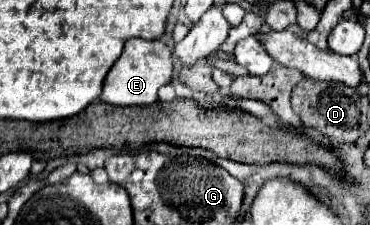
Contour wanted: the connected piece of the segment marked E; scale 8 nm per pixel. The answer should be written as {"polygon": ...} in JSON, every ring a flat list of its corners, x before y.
{"polygon":[[127,40,123,54,113,64,105,78,101,100,115,106,149,106,157,102,157,92,161,86,173,80,173,60,171,50,161,40]]}

